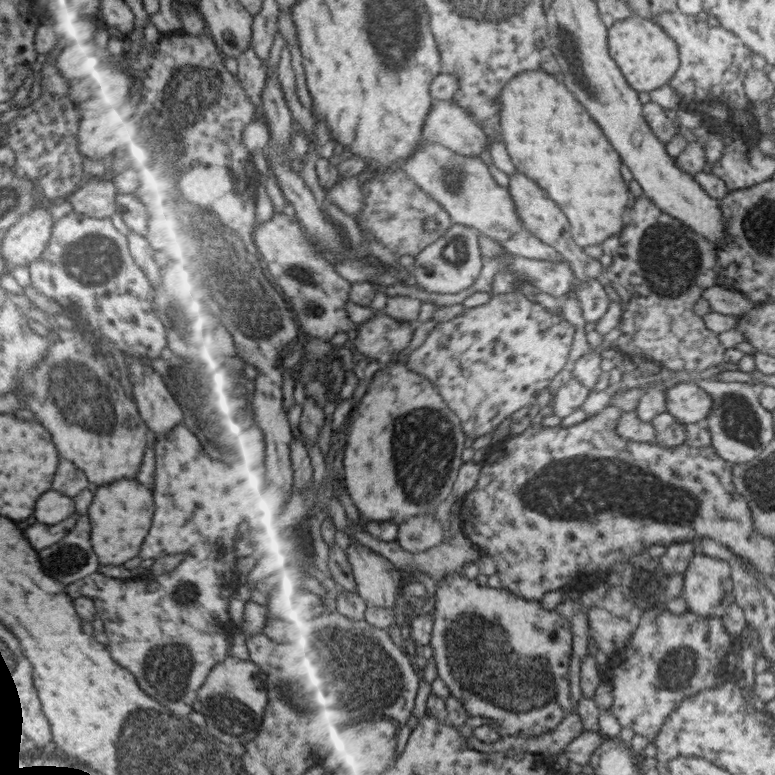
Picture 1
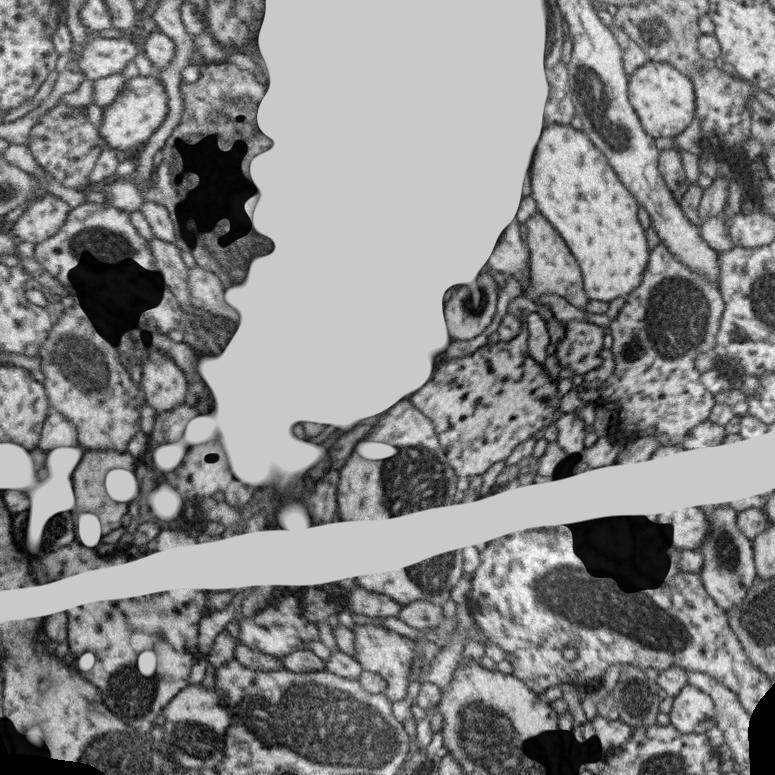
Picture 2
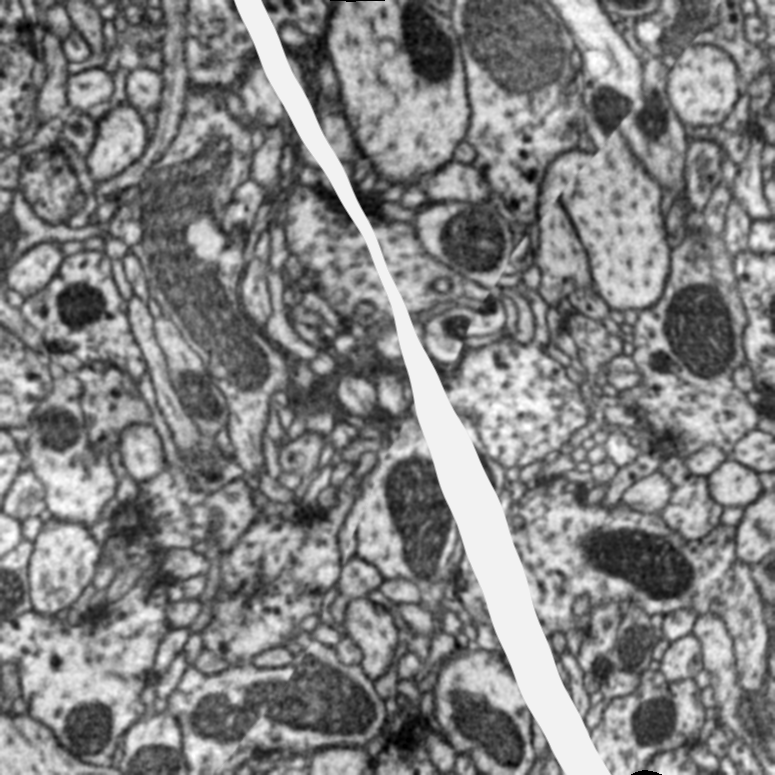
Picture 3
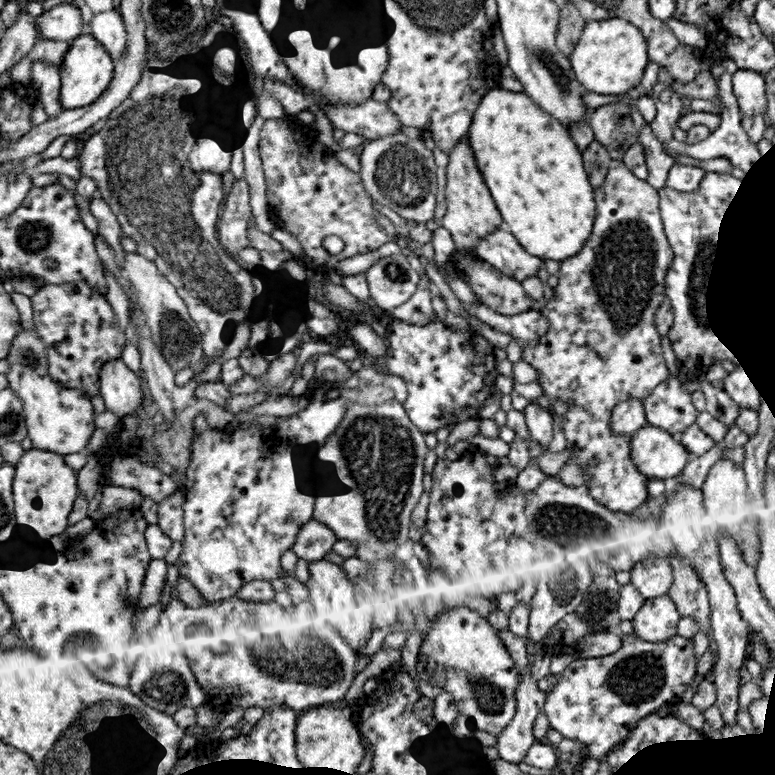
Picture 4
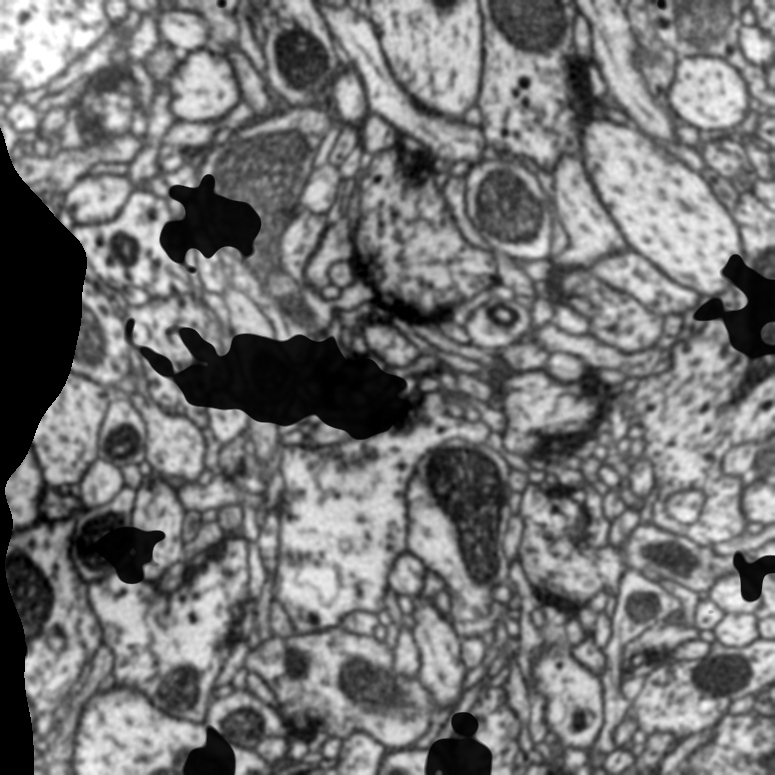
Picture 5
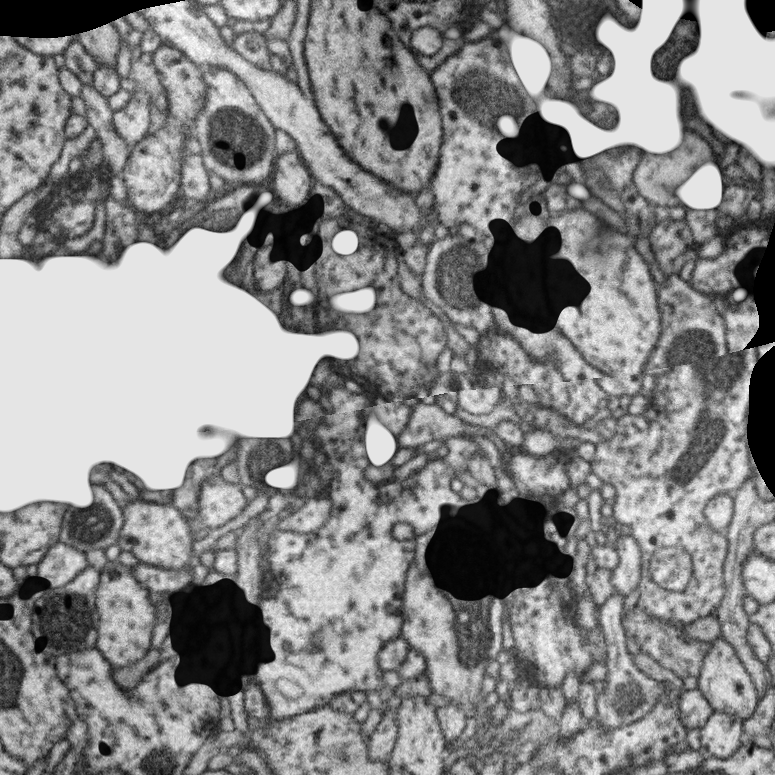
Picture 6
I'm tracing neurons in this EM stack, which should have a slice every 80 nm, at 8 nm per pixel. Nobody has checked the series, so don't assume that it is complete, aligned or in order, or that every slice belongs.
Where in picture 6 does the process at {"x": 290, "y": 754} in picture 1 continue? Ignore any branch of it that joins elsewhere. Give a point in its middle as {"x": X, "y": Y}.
{"x": 322, "y": 751}

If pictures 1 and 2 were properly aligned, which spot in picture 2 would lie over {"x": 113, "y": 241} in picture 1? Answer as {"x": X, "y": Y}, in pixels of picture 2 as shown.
{"x": 129, "y": 235}

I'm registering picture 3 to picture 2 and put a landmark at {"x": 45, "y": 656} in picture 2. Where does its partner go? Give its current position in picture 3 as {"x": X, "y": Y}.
{"x": 1, "y": 699}

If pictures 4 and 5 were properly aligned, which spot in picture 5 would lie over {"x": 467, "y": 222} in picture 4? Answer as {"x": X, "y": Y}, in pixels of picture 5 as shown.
{"x": 592, "y": 256}

